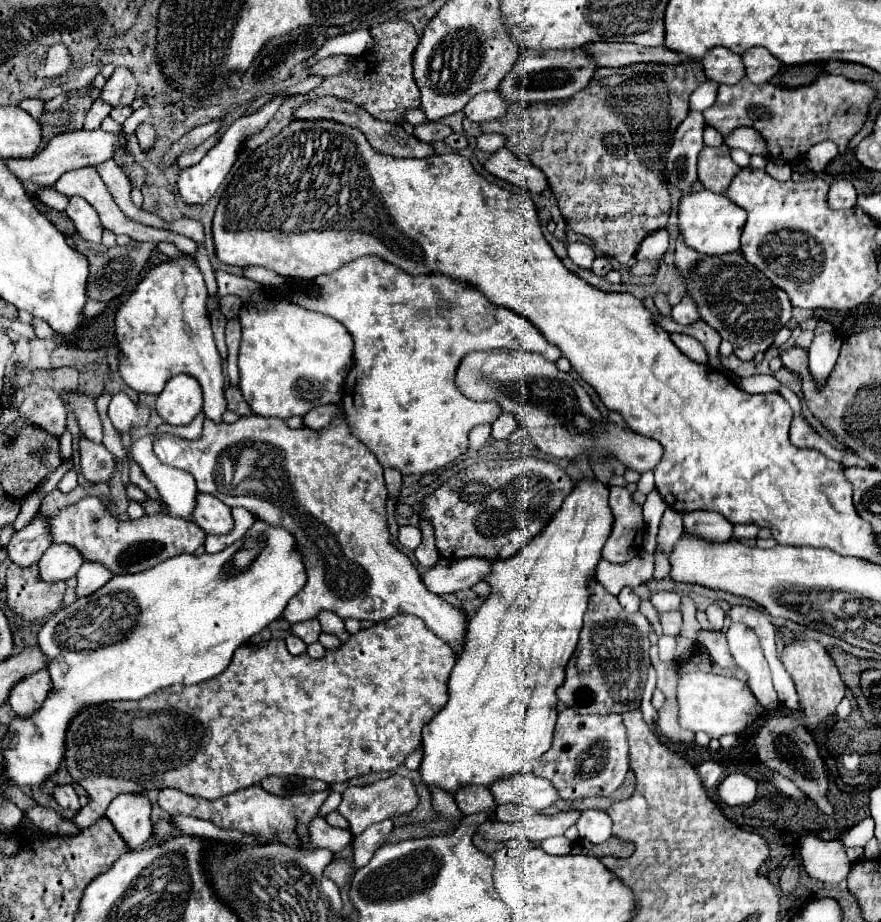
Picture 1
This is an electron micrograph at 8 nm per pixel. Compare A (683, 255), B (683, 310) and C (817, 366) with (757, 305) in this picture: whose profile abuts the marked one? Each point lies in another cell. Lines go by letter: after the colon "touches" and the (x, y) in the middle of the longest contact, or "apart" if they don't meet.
A: touches (693, 268)
B: touches (695, 304)
C: apart

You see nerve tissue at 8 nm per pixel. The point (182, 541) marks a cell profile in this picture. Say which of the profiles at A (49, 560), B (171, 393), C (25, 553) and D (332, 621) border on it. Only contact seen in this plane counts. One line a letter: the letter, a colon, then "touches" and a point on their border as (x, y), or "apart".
A: touches (71, 546)
B: apart
C: touches (50, 530)
D: apart

